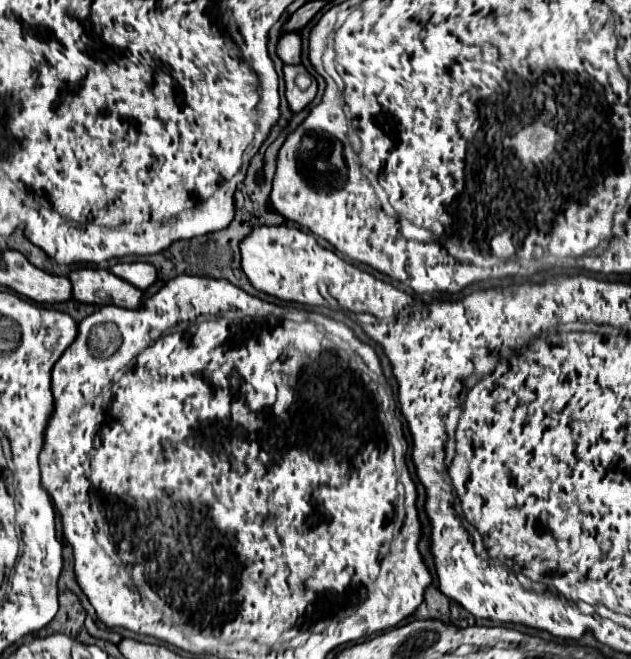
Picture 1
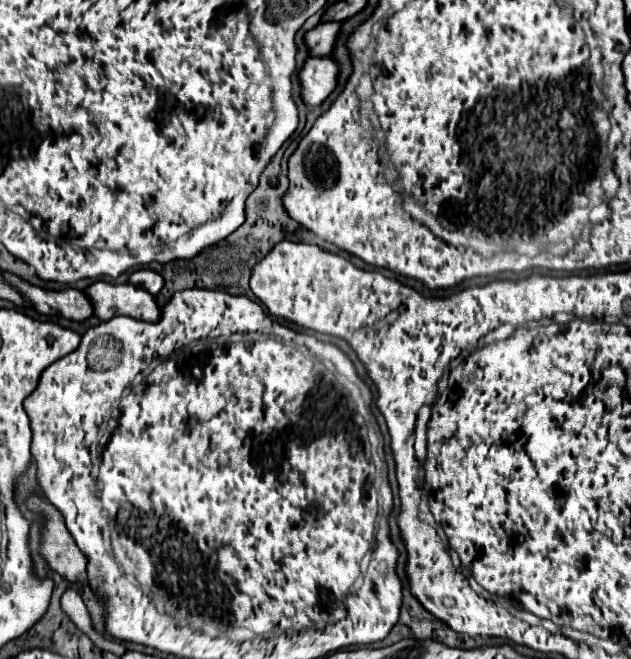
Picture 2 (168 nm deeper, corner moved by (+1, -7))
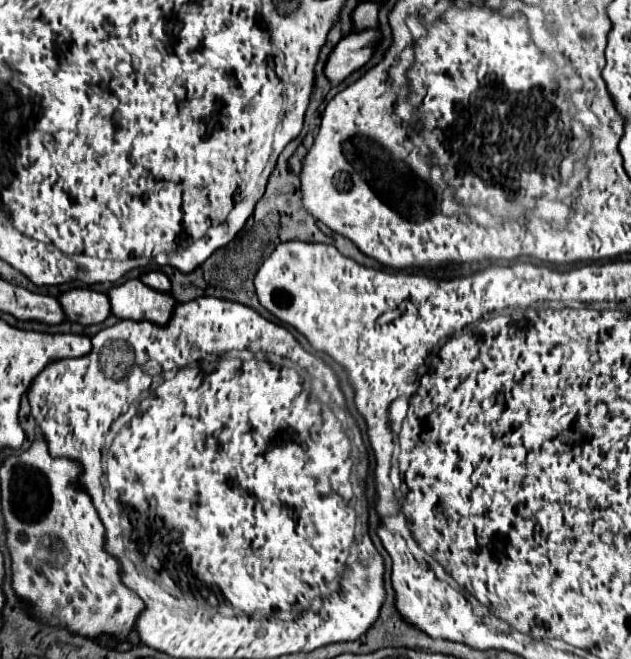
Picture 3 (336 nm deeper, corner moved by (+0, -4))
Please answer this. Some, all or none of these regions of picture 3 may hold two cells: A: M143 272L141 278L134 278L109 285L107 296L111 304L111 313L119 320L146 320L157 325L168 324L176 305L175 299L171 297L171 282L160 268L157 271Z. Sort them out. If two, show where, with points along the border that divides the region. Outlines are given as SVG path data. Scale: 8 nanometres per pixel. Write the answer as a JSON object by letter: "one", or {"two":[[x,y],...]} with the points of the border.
{"A":{"two":[[140,279],[146,285],[159,291],[169,292]]}}

